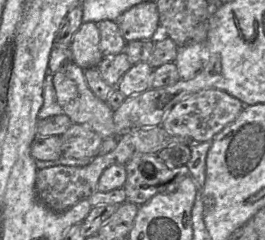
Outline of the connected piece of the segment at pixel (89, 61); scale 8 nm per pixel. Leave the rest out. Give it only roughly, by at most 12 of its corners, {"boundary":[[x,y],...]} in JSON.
{"boundary":[[82,23],[70,59],[83,70],[98,67],[97,23]]}

